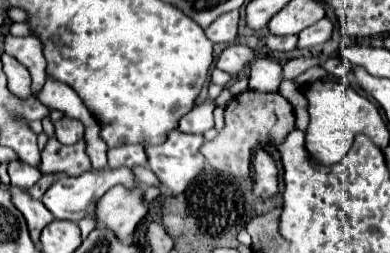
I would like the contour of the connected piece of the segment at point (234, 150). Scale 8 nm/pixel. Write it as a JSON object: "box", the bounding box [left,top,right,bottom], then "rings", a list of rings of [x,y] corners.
{"box":[202,90,296,178],"rings":[[[246,90],[230,100],[230,104],[226,106],[224,118],[226,118],[224,130],[218,132],[218,136],[214,140],[204,142],[202,154],[214,170],[232,174],[234,178],[250,176],[252,156],[254,156],[256,146],[272,144],[278,148],[296,126],[292,104],[278,92],[264,94],[264,92],[256,92],[256,90]]]}

